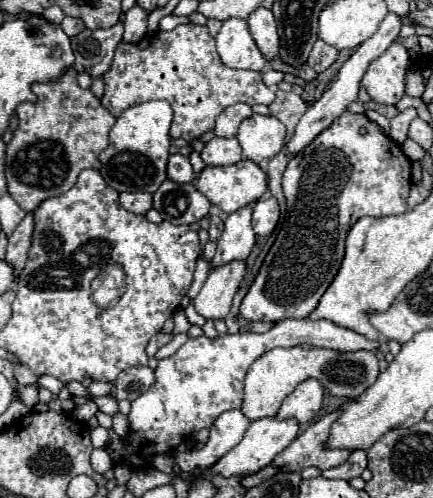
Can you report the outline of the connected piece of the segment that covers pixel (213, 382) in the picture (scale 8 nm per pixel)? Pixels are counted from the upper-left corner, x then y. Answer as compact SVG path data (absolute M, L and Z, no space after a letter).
M282 320L276 322L268 332L242 332L242 334L220 334L218 338L188 338L188 342L170 358L164 358L156 366L156 384L148 394L142 394L132 402L128 414L128 436L120 440L116 432L108 432L106 452L114 464L130 464L136 468L148 466L156 454L170 454L180 442L202 428L210 428L224 410L242 406L244 400L244 378L250 364L266 350L276 346L292 348L310 344L318 348L332 348L338 352L354 350L376 350L380 342L368 342L362 334L344 330L328 320Z

